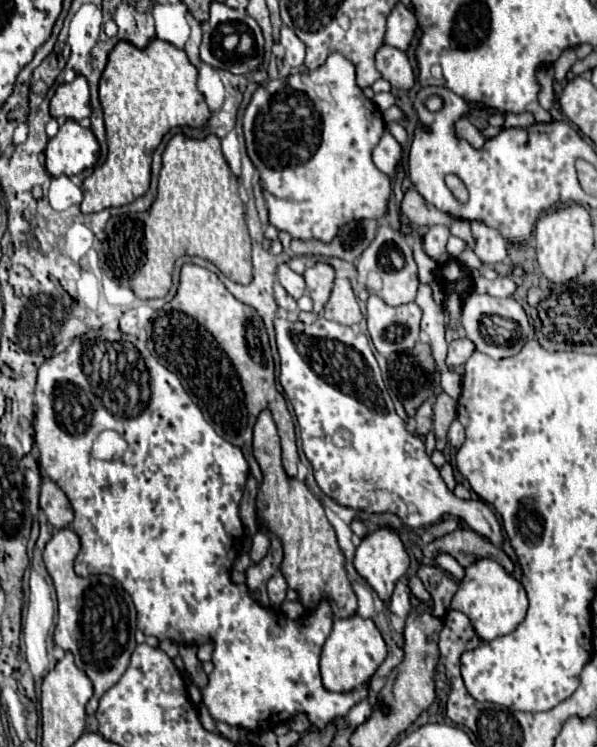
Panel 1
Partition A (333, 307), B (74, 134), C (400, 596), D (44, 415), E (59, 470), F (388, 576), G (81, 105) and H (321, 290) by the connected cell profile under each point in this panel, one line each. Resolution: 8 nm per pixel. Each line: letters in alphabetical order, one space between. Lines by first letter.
A
B
C
D E
F
G
H

